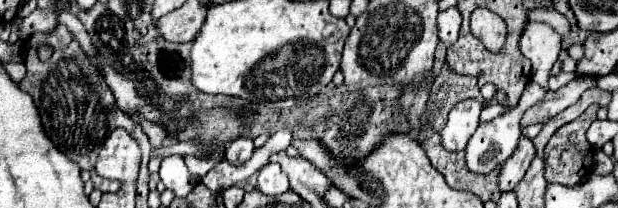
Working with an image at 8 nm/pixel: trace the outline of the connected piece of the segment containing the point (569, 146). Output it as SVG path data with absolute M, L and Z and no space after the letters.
M598 104L588 106L582 116L578 116L574 122L564 124L562 128L558 128L556 134L550 138L550 142L548 142L546 150L544 150L546 180L548 182L560 182L564 186L576 186L578 182L582 182L584 176L588 176L592 172L592 156L594 156L594 150L592 150L590 142L586 140L586 130L596 120L598 108L600 108Z

